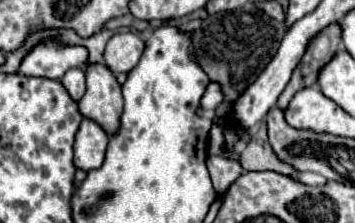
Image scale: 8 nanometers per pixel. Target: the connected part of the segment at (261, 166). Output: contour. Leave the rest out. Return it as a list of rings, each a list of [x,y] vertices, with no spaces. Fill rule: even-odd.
[[[265,124],[259,128],[257,134],[251,136],[251,142],[241,150],[239,164],[247,172],[271,170],[271,172],[289,176],[293,180],[299,180],[299,172],[291,164],[285,164],[283,160],[279,160],[279,156],[273,152],[271,144],[267,142],[267,128],[265,128]]]

